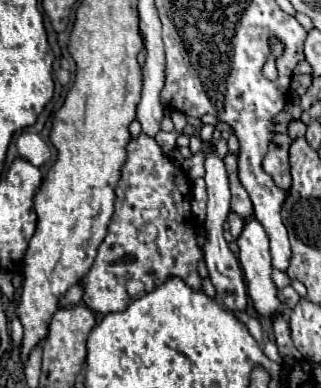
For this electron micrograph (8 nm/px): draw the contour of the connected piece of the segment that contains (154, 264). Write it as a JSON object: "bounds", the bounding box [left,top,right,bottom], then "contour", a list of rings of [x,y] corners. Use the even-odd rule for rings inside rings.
{"bounds":[78,133,204,315],"contour":[[[140,133],[138,139],[132,141],[132,145],[128,145],[128,159],[126,159],[126,165],[122,167],[122,177],[116,187],[114,215],[108,225],[108,233],[98,247],[98,255],[94,259],[90,271],[78,281],[84,289],[82,301],[94,313],[102,313],[102,315],[108,315],[114,311],[124,311],[130,305],[124,285],[126,285],[126,281],[132,281],[132,279],[142,281],[146,293],[154,291],[156,287],[160,287],[164,281],[168,281],[172,277],[180,277],[190,289],[200,291],[202,277],[198,275],[196,265],[198,265],[198,261],[202,261],[204,251],[198,245],[196,237],[198,237],[198,221],[190,207],[190,179],[168,155],[164,155],[164,151],[156,143],[156,139],[148,137],[146,133]],[[146,225],[156,227],[156,237],[150,241],[142,241],[142,237],[140,237],[140,233],[142,233],[142,229],[146,229]]]}

